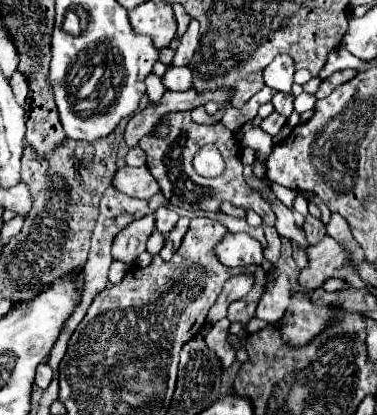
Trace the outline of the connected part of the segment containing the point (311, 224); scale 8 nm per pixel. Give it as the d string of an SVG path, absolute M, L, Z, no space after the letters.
M305 216L305 224L303 224L303 230L305 230L305 236L307 236L307 242L313 246L313 244L319 244L323 240L323 236L327 234L325 232L325 226L321 220L313 218L313 216Z

